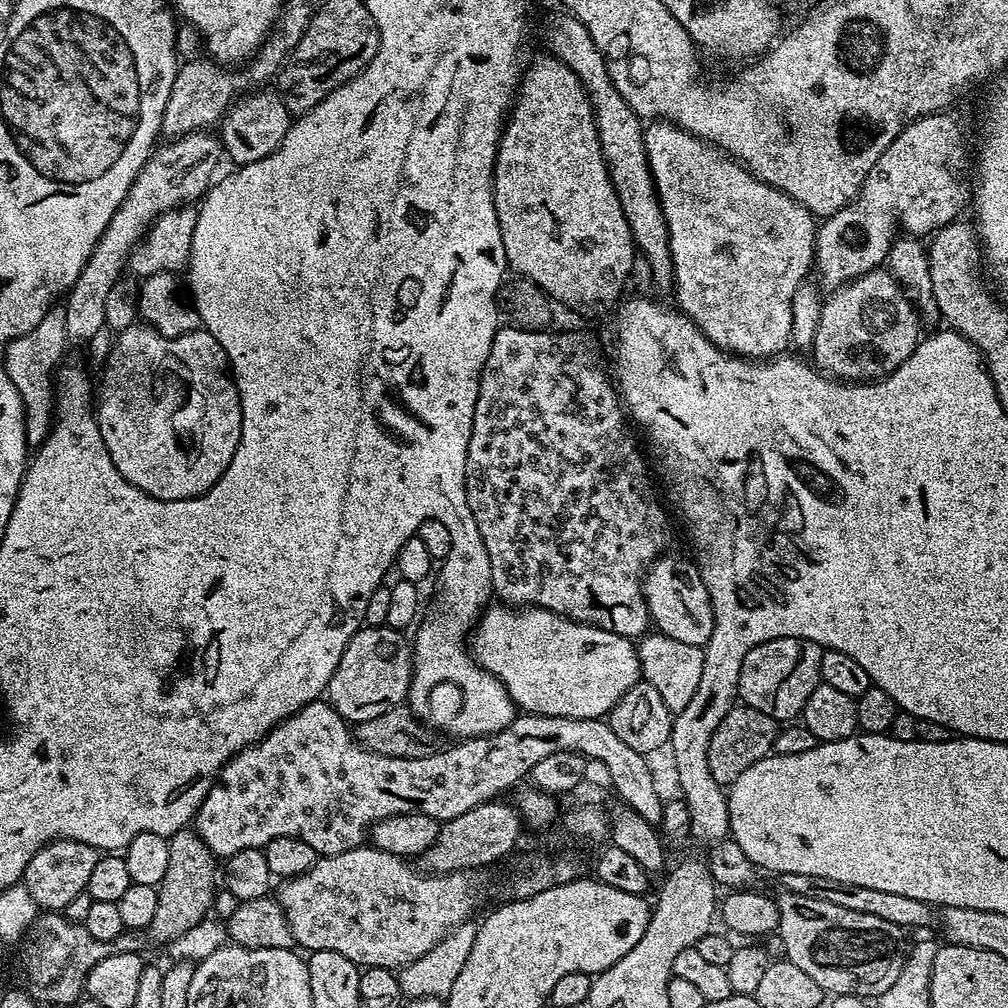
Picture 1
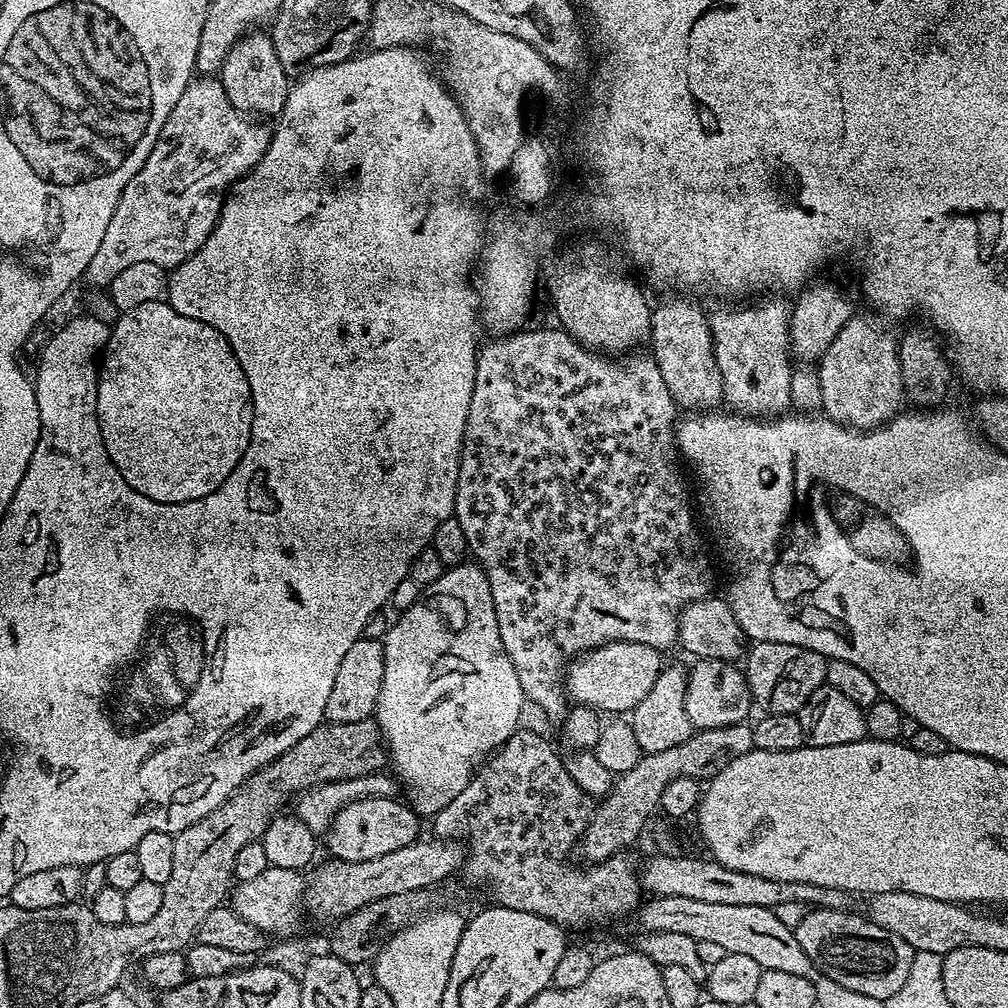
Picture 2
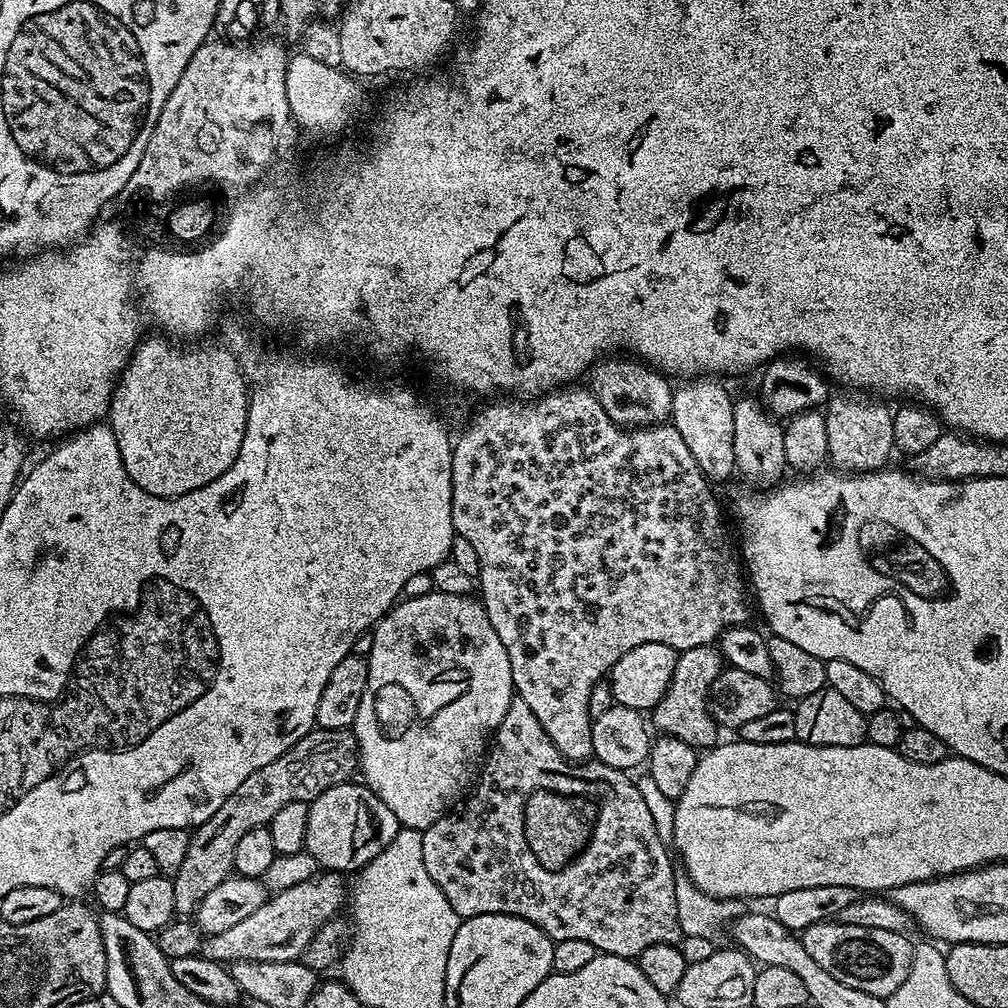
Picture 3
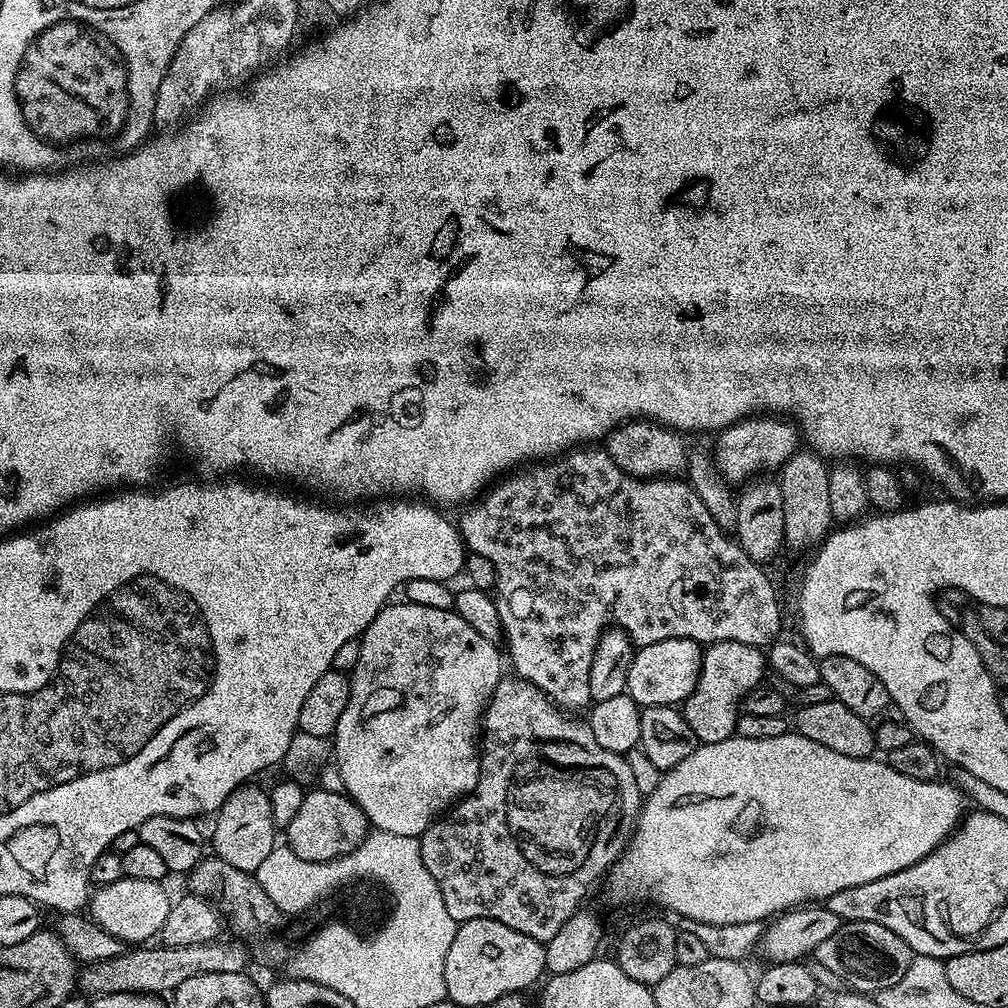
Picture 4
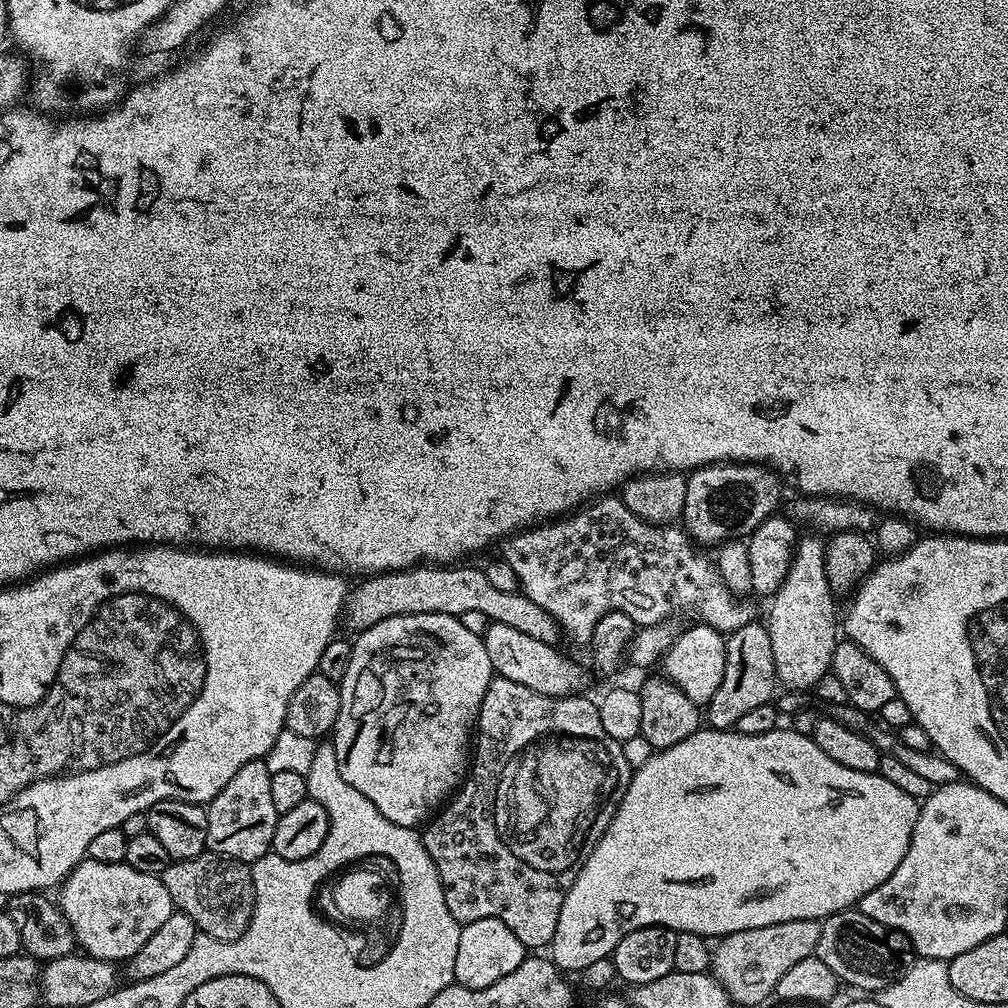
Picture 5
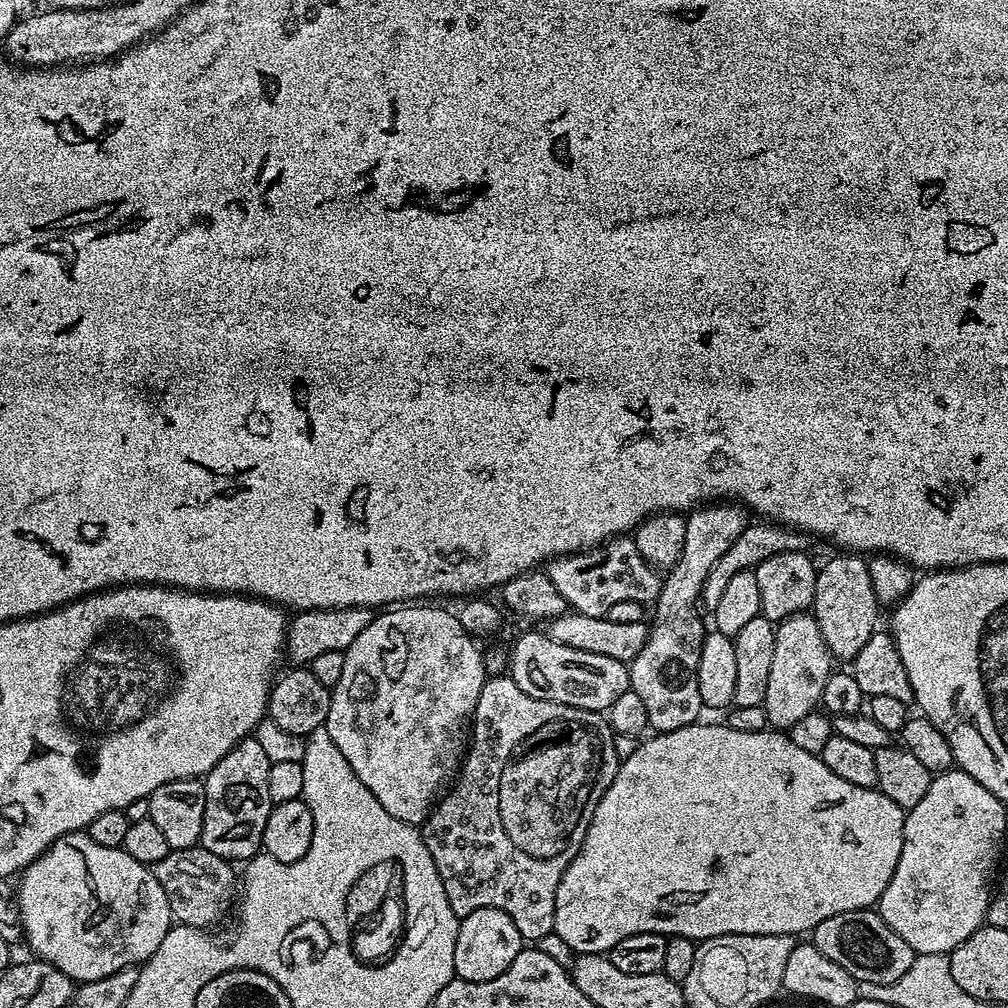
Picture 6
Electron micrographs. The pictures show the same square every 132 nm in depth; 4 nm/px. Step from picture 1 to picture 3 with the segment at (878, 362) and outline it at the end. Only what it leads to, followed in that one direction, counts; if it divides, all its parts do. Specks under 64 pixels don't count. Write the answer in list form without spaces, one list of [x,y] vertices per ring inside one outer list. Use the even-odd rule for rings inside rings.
[[[868,394],[833,395],[826,405],[826,442],[828,443],[828,458],[833,469],[842,472],[876,472],[889,463],[894,456],[894,422],[893,409],[887,408],[885,401],[873,398]]]

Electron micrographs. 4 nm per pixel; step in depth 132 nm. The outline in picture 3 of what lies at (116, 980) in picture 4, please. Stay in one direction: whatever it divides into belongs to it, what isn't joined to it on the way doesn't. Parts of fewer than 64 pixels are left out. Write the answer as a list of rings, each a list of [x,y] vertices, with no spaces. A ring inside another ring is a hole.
[[[321,871],[309,880],[298,882],[289,888],[271,893],[269,900],[254,914],[242,918],[234,926],[222,930],[222,934],[204,936],[199,955],[225,966],[239,960],[250,962],[290,962],[299,960],[310,940],[328,920],[337,919],[336,912],[346,904],[346,880],[339,872]]]

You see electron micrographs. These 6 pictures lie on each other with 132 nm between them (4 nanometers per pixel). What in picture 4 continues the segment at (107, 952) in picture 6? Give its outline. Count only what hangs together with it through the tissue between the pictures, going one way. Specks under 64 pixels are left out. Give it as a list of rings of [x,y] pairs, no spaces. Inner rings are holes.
[[[125,876],[118,882],[110,882],[110,886],[96,888],[90,896],[90,916],[95,924],[106,930],[128,946],[140,946],[157,935],[166,922],[166,914],[170,914],[173,897],[168,896],[161,882],[142,882],[142,878]]]

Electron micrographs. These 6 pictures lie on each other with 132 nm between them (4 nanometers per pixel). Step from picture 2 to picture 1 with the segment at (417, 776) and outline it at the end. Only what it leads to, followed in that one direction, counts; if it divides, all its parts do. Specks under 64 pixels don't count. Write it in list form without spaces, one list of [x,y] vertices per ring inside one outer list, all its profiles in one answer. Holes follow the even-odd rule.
[[[452,518],[447,526],[452,545],[435,577],[436,605],[423,613],[415,629],[416,640],[414,636],[411,641],[412,681],[406,704],[423,725],[437,733],[471,740],[473,736],[489,736],[510,726],[518,709],[502,682],[477,664],[466,643],[466,634],[473,631],[482,609],[489,603],[488,596],[493,595],[490,554],[484,552],[478,522]]]

